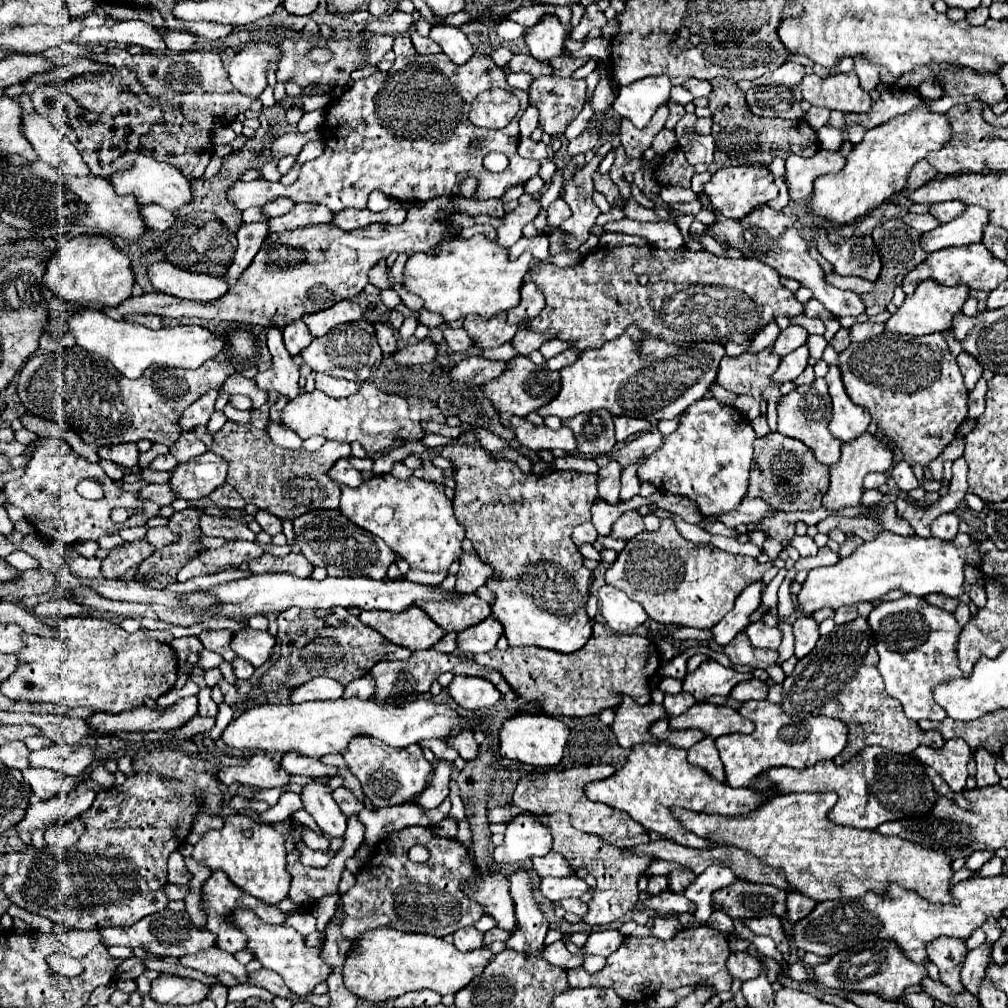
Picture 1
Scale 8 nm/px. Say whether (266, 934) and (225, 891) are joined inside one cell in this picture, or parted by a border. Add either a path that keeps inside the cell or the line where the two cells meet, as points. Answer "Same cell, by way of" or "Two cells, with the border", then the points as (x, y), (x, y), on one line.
Two cells, with the border (236, 931), (234, 926), (229, 923), (228, 917), (234, 910), (243, 907), (253, 910), (258, 915), (258, 918), (261, 918), (268, 924), (283, 924)

